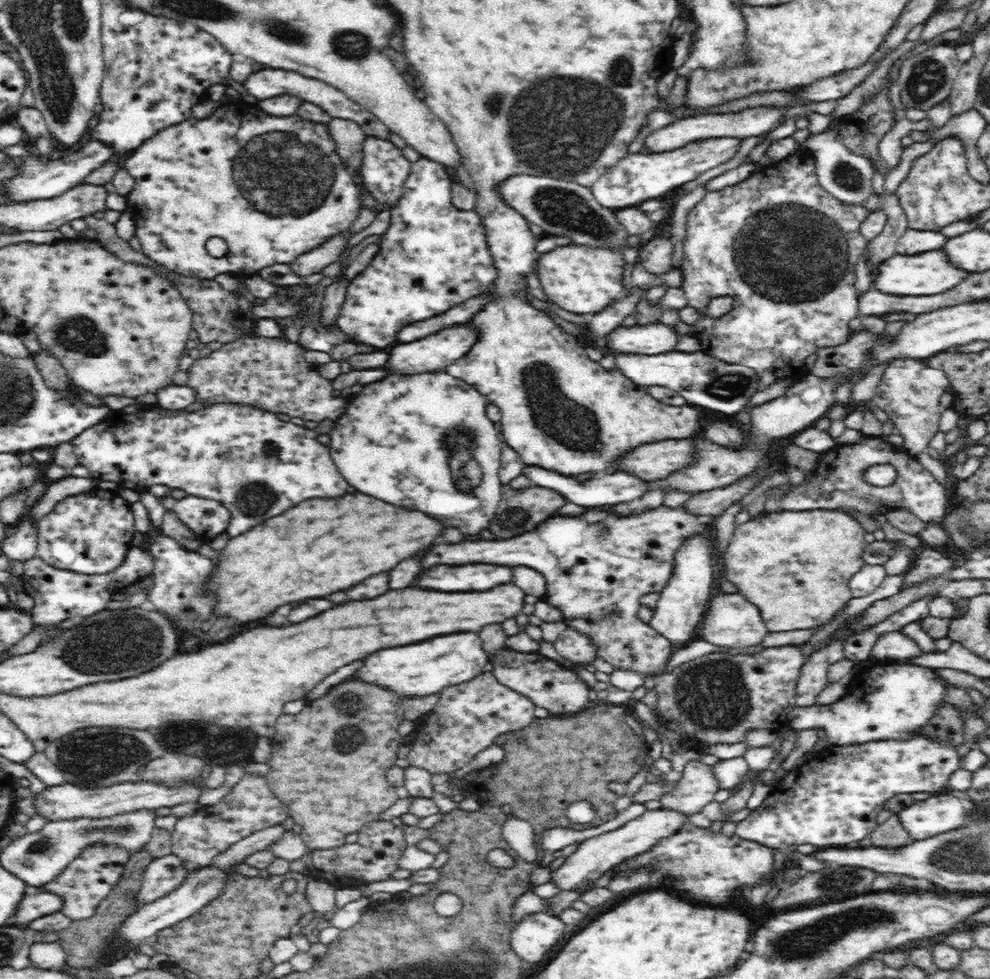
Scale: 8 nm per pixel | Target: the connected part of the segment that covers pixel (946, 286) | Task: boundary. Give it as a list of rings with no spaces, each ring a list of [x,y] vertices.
[[[936,249],[928,252],[921,252],[917,255],[896,254],[888,260],[884,260],[878,266],[878,278],[873,280],[874,289],[878,289],[888,294],[899,294],[900,296],[934,296],[934,294],[944,294],[958,284],[962,284],[966,278],[970,278],[972,272],[965,271],[958,267],[946,249]]]

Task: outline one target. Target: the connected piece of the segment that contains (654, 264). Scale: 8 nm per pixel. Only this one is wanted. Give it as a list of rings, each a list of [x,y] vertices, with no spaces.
[[[655,237],[639,246],[638,263],[654,276],[671,270],[673,244],[669,238]]]

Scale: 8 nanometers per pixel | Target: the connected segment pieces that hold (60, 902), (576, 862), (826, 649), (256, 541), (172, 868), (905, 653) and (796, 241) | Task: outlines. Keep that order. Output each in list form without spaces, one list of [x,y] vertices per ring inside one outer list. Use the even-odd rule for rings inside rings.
[[[28,885],[28,892],[24,896],[24,904],[20,904],[20,912],[16,914],[18,924],[16,926],[24,928],[24,922],[32,922],[42,916],[60,912],[64,908],[64,898],[60,894],[44,887]]]
[[[648,810],[616,830],[600,834],[581,842],[578,848],[560,865],[558,870],[550,873],[550,882],[562,892],[579,894],[587,890],[600,876],[617,864],[632,856],[646,852],[657,840],[670,836],[682,823],[688,821],[688,816],[671,810]]]
[[[862,613],[848,618],[844,624],[835,630],[831,639],[809,656],[809,661],[802,667],[800,678],[796,686],[796,704],[800,708],[804,706],[816,705],[818,694],[828,686],[828,670],[832,664],[846,660],[846,642],[850,636],[858,634],[858,629],[854,626],[862,618]]]
[[[362,492],[344,494],[338,498],[310,498],[280,514],[278,518],[256,526],[246,536],[238,536],[236,540],[228,542],[226,550],[222,552],[222,574],[216,582],[222,600],[218,614],[228,614],[248,622],[264,618],[286,602],[298,602],[346,590],[366,578],[392,570],[396,564],[408,558],[422,556],[438,540],[438,536],[442,536],[444,528],[444,522],[434,520],[424,512],[386,504],[384,500]]]
[[[173,854],[153,859],[146,867],[141,888],[136,894],[138,906],[172,892],[189,873],[183,866],[184,863]]]
[[[901,631],[886,632],[876,640],[872,658],[878,660],[902,661],[905,659],[924,657],[927,653],[917,644],[903,636]]]
[[[802,151],[788,156],[779,163],[773,163],[760,169],[755,174],[752,174],[746,181],[740,182],[740,184],[734,184],[734,186],[728,186],[720,190],[714,190],[713,192],[707,192],[705,196],[695,204],[694,208],[689,211],[686,222],[686,234],[683,240],[683,254],[685,255],[682,264],[682,274],[684,279],[681,285],[681,289],[684,291],[687,306],[696,309],[700,313],[700,318],[694,322],[695,334],[700,341],[702,352],[721,360],[728,364],[742,365],[754,370],[759,378],[760,386],[759,390],[762,391],[772,384],[776,384],[778,380],[783,380],[787,384],[788,388],[794,387],[804,376],[808,376],[810,372],[806,371],[806,358],[810,354],[815,354],[816,351],[823,348],[832,348],[840,346],[848,342],[851,335],[854,333],[850,330],[850,320],[854,317],[860,317],[859,304],[857,301],[858,292],[856,290],[856,266],[860,263],[860,260],[866,258],[865,248],[868,240],[861,235],[859,231],[860,223],[866,218],[869,211],[862,205],[849,205],[836,197],[827,193],[817,180],[816,166],[814,159],[811,155],[803,153]],[[718,296],[730,296],[733,298],[733,308],[730,312],[722,314],[720,318],[712,318],[708,314],[708,304],[712,302],[712,298],[718,298]]]

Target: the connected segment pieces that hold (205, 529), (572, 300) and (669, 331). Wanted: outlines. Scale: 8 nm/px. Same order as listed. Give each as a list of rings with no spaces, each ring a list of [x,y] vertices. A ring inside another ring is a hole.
[[[187,495],[179,499],[174,505],[174,513],[184,526],[188,526],[188,528],[196,534],[195,538],[200,540],[200,544],[208,544],[208,542],[214,540],[218,534],[226,532],[228,526],[231,524],[230,510],[222,503],[192,495]]]
[[[558,246],[538,260],[538,278],[544,292],[564,310],[574,314],[596,314],[622,296],[626,261],[620,252],[594,250],[586,246]]]
[[[661,322],[645,325],[635,324],[628,328],[616,328],[610,334],[612,350],[647,355],[676,351],[680,340],[682,340],[682,335],[673,326],[668,326]]]

